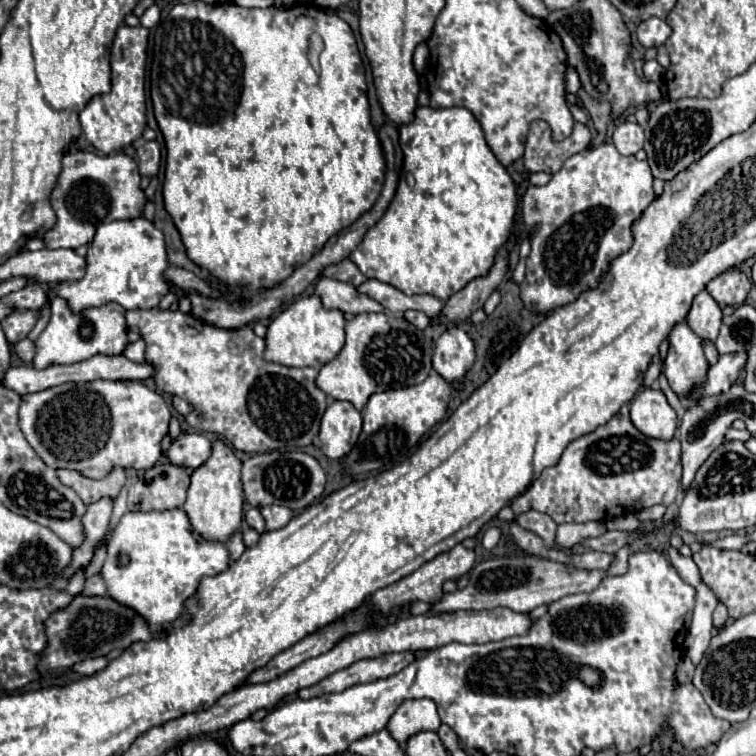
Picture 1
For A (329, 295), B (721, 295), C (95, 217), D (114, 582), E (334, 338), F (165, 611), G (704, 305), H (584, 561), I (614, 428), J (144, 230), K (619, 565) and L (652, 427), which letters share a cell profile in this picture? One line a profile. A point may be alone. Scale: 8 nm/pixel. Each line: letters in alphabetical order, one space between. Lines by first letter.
A
B
C
D F
E
G
H
I
J
K
L

